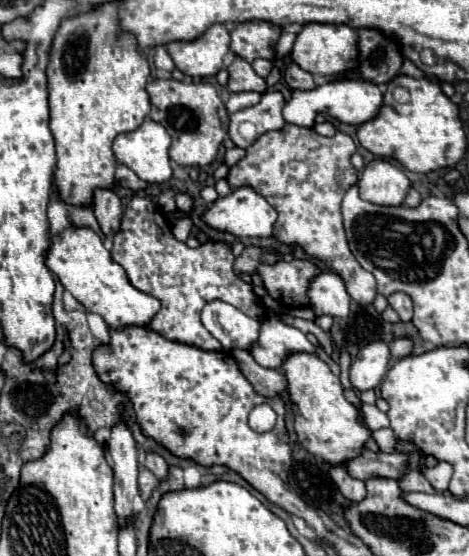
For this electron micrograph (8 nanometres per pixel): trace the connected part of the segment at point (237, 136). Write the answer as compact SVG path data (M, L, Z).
M265 92L261 96L261 102L257 106L249 106L245 110L233 112L231 114L231 124L229 124L229 136L231 140L239 146L239 148L249 148L253 144L253 140L247 140L239 128L243 122L249 122L257 128L257 138L269 130L281 130L287 122L283 120L283 110L285 106L285 98L281 92Z

